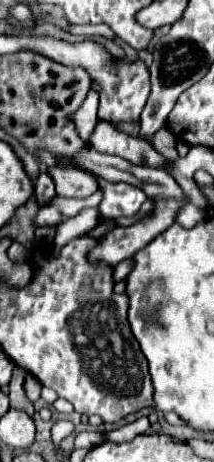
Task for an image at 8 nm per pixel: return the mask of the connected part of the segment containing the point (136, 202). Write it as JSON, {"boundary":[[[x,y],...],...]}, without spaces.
{"boundary":[[[99,180],[99,186],[105,192],[103,202],[99,204],[99,210],[105,218],[129,218],[129,216],[137,216],[141,210],[143,200],[143,190],[131,186],[131,184],[123,184],[123,182],[107,182],[107,180]]]}

